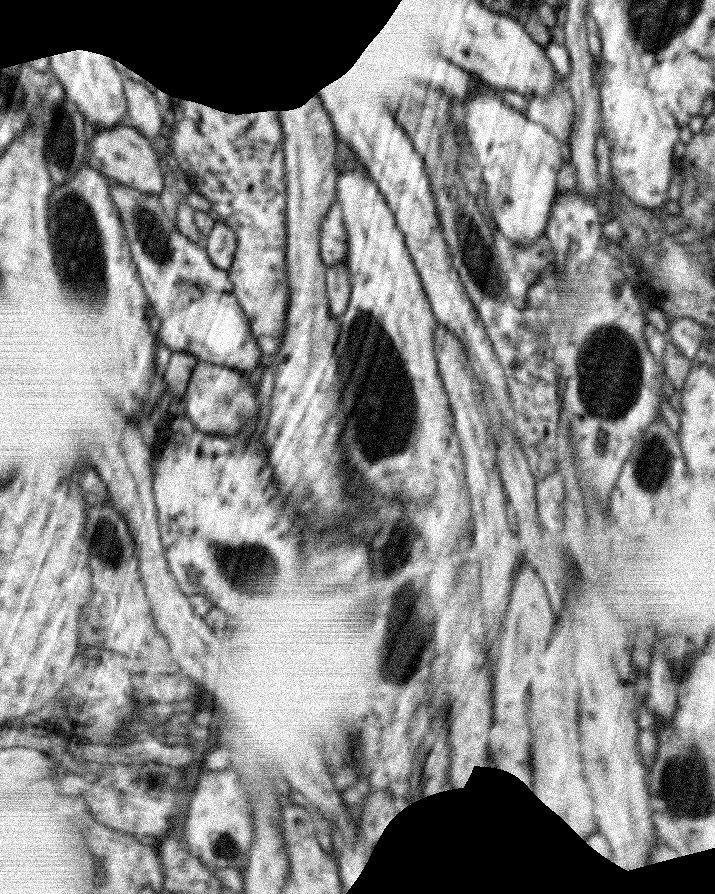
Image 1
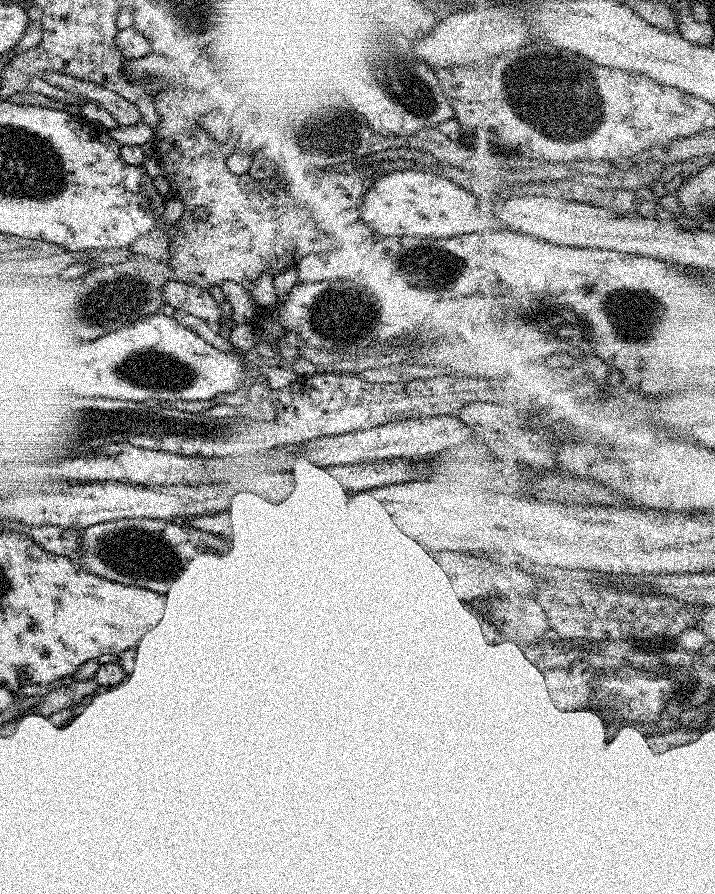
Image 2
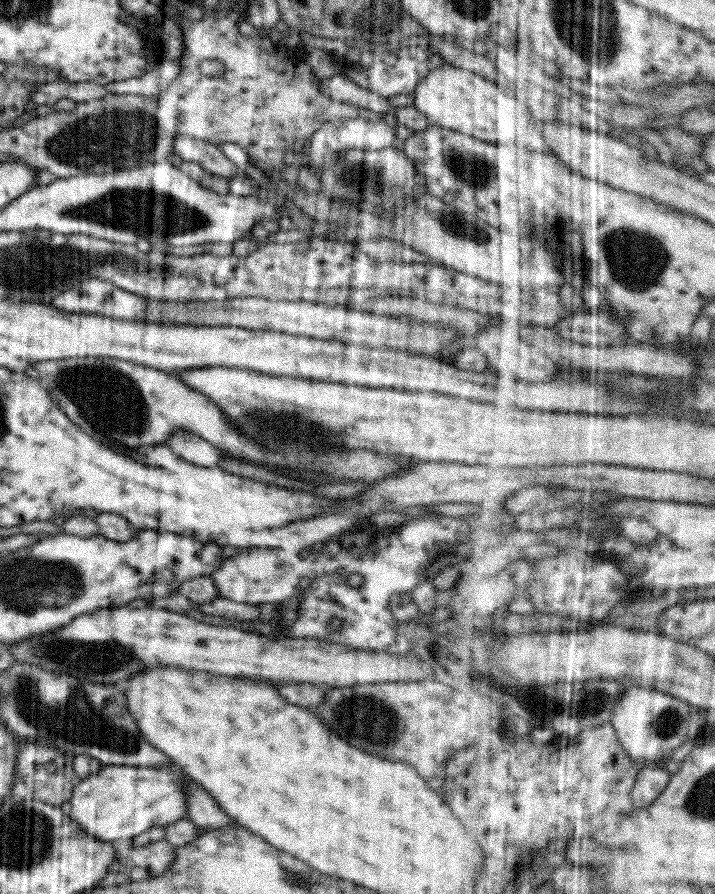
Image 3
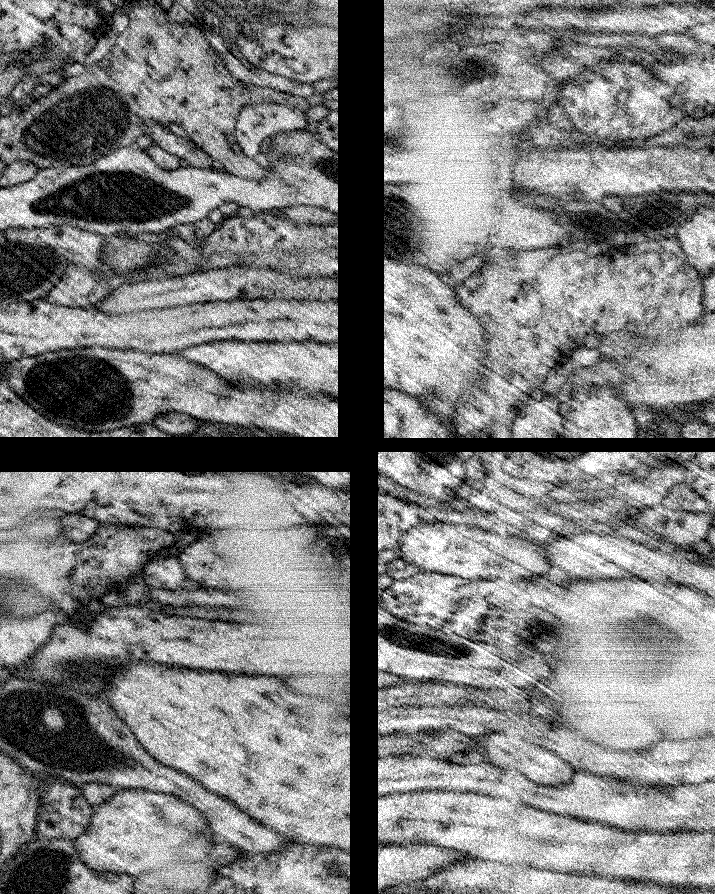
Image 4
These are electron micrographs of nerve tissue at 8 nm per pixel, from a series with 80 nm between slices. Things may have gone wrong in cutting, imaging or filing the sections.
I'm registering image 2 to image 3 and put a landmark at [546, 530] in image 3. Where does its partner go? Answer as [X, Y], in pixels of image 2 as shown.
[588, 639]

